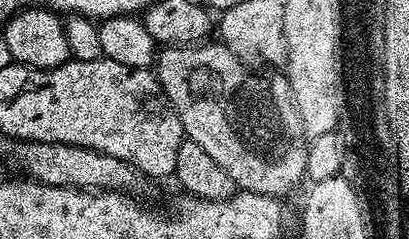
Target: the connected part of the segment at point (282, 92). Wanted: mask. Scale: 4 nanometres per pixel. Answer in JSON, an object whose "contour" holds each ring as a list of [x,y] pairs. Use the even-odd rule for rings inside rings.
{"contour":[[[197,43],[194,45],[169,45],[159,50],[154,62],[156,80],[168,96],[168,102],[174,107],[178,119],[184,128],[184,136],[198,143],[226,175],[230,175],[237,190],[270,195],[277,199],[284,196],[306,177],[306,155],[308,141],[304,125],[292,102],[291,92],[283,80],[272,81],[268,77],[259,77],[243,65],[241,58],[227,45],[215,43]]]}

